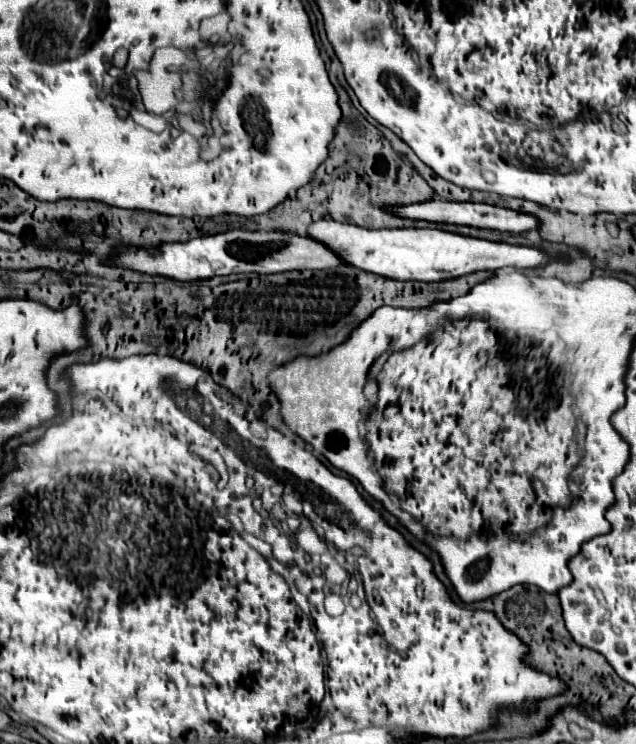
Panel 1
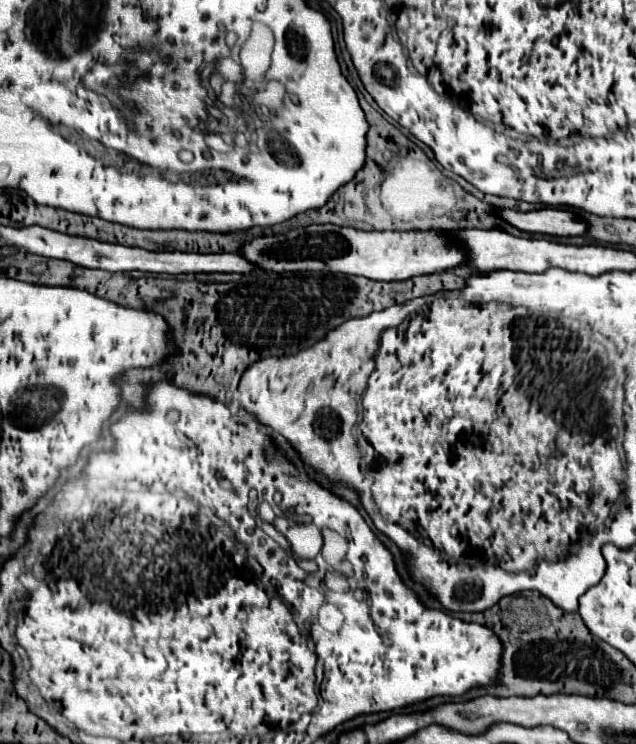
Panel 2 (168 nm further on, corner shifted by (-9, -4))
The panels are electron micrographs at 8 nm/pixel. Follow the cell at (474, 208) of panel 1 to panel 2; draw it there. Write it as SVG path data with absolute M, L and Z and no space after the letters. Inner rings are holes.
M497 208L495 214L503 218L507 224L515 226L521 232L531 234L549 234L549 236L579 236L585 234L587 224L573 212L555 210L555 208L541 208L533 212L519 212L519 210L505 210Z

